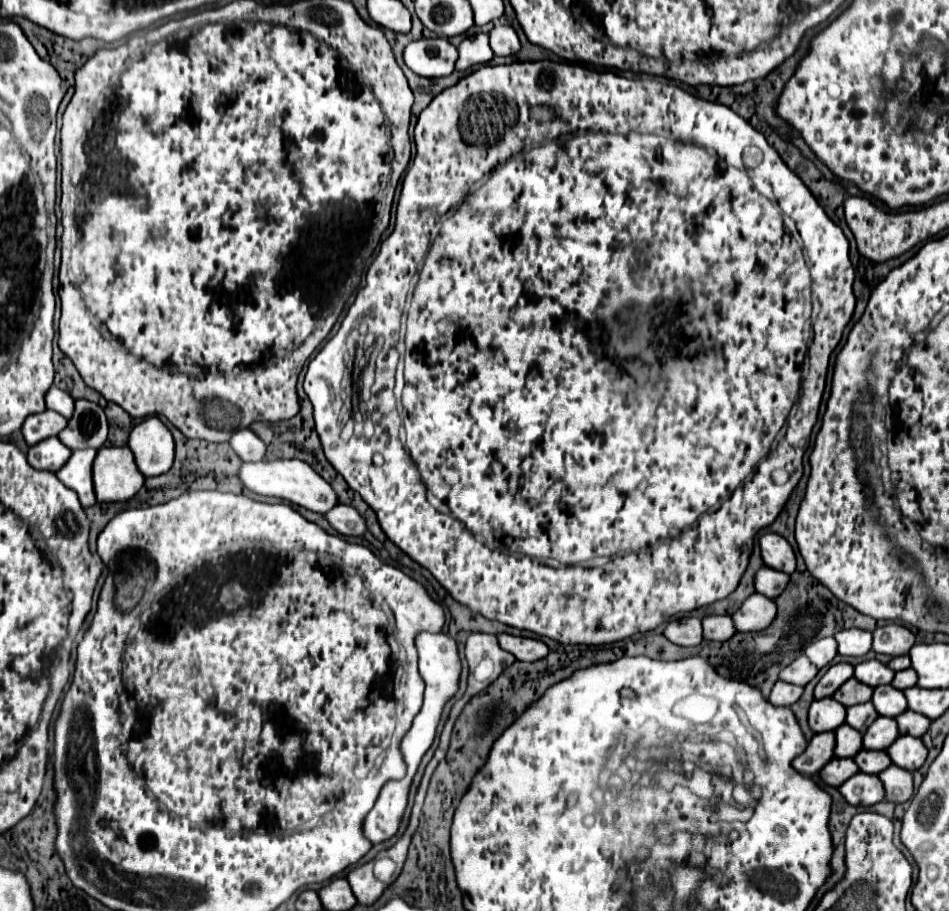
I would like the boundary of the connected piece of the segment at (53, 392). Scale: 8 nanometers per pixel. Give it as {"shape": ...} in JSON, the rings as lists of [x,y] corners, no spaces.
{"shape":[[[52,386],[52,388],[46,392],[46,406],[48,406],[50,410],[62,414],[64,418],[70,418],[70,416],[72,416],[72,410],[74,410],[74,398],[72,398],[68,392]]]}

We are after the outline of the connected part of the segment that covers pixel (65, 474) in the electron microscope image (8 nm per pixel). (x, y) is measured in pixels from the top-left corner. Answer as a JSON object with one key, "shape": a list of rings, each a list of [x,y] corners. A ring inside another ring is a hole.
{"shape":[[[76,450],[72,452],[70,460],[56,472],[58,480],[74,490],[80,498],[80,504],[84,508],[96,504],[94,488],[92,488],[92,462],[94,462],[96,450]]]}

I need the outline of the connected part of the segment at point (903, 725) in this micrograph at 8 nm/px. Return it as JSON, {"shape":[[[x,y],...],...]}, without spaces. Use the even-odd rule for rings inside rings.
{"shape":[[[906,710],[904,714],[900,714],[896,718],[898,722],[898,728],[900,728],[900,734],[910,734],[910,736],[924,736],[928,732],[928,726],[930,726],[930,718],[924,718],[922,714],[918,712],[912,712],[912,710]]]}

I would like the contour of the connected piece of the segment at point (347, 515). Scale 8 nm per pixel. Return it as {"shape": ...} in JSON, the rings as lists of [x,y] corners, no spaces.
{"shape":[[[338,504],[326,514],[330,526],[344,536],[362,536],[366,532],[366,520],[352,508]]]}

